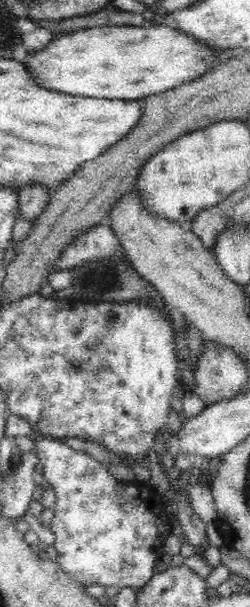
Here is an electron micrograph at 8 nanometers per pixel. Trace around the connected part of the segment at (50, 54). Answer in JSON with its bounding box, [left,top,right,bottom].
[21,24,224,100]

